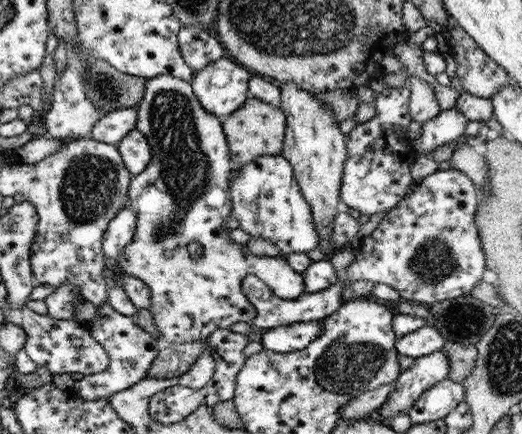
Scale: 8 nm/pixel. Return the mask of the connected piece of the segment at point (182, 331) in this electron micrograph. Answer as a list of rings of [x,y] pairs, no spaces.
[[[171,75],[153,76],[153,78],[145,79],[144,90],[141,101],[135,107],[136,118],[135,130],[138,130],[149,145],[151,152],[151,160],[143,171],[138,175],[131,177],[128,186],[128,203],[129,207],[135,213],[135,228],[133,231],[133,237],[129,241],[129,244],[125,245],[119,253],[115,268],[125,271],[125,273],[135,276],[135,278],[141,279],[141,282],[149,290],[149,306],[148,312],[152,316],[152,322],[154,328],[158,333],[157,342],[160,345],[164,344],[182,344],[190,342],[191,340],[206,340],[211,335],[211,332],[220,329],[229,329],[232,324],[237,322],[249,323],[256,318],[256,309],[249,303],[247,295],[241,290],[241,282],[247,275],[255,276],[261,283],[265,284],[267,291],[273,296],[276,296],[282,300],[295,300],[297,297],[305,292],[303,290],[303,278],[302,274],[295,272],[283,255],[275,257],[256,256],[247,250],[245,245],[235,243],[230,240],[230,229],[225,225],[225,219],[230,216],[231,212],[231,198],[229,196],[229,188],[227,188],[227,179],[230,174],[231,164],[230,156],[227,148],[227,141],[225,140],[225,133],[223,133],[223,127],[221,127],[221,119],[213,116],[205,109],[203,109],[195,93],[193,93],[191,85],[188,81],[178,79]]]

